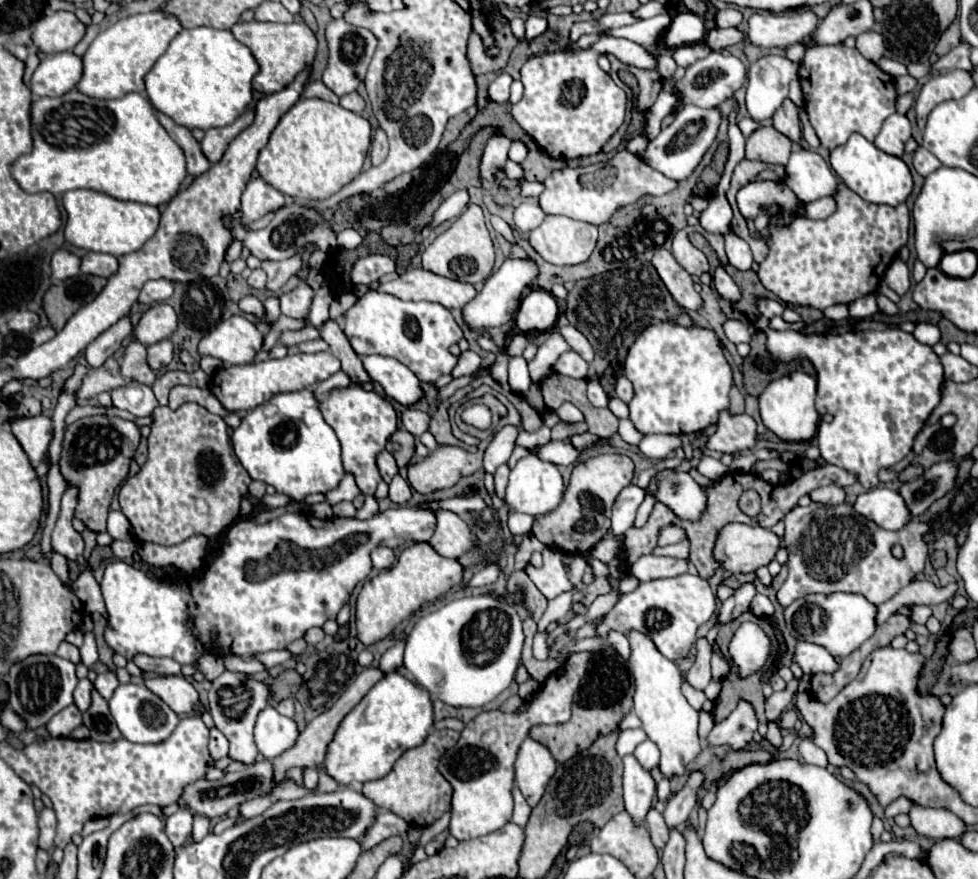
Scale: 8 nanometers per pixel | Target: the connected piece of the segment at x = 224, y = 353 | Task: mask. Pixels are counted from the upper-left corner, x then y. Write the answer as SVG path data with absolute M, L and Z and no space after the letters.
M231 316L199 340L199 354L219 358L225 364L249 364L261 350L261 344L263 334L255 324L243 316Z

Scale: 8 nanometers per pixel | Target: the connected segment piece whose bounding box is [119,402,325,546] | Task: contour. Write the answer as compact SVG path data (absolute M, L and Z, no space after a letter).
M189 402L189 404L179 406L177 410L159 406L159 408L155 408L153 418L155 418L155 424L151 426L151 434L147 438L149 440L147 462L141 466L141 470L135 476L129 476L119 490L121 510L127 516L127 520L131 522L133 538L137 542L143 540L143 542L155 542L161 546L175 546L195 534L219 534L223 528L227 528L227 524L231 524L239 516L239 502L243 496L249 496L253 506L257 506L261 502L267 508L281 508L291 502L301 502L305 506L325 502L323 494L311 494L303 500L293 500L283 494L265 496L261 500L253 498L247 490L251 484L251 476L241 466L239 458L235 456L235 452L231 448L229 438L231 438L233 430L223 422L221 416L207 412L199 404Z

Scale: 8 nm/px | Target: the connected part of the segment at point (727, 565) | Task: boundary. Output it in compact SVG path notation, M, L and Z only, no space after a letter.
M731 522L719 530L713 556L723 564L723 570L739 574L767 566L775 558L777 548L779 538L771 530Z

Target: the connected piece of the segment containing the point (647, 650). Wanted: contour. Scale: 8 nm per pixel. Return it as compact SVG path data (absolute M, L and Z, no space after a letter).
M625 632L629 640L629 668L635 678L635 696L633 710L643 724L645 734L659 746L661 750L661 772L671 778L685 772L685 766L701 752L699 736L697 736L697 710L685 700L681 694L681 674L675 662L667 660L653 644L649 636L643 632Z

